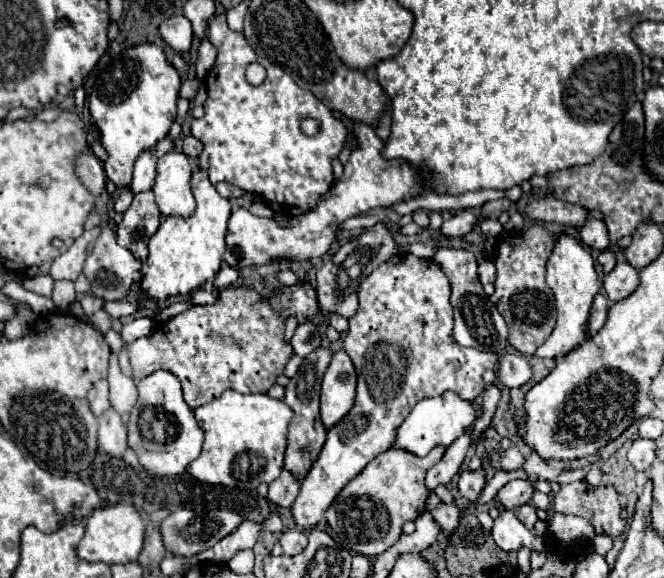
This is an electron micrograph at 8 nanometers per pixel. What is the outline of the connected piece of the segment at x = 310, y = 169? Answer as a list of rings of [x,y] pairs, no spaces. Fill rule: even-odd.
[[[216,15],[208,27],[208,39],[218,47],[218,57],[214,67],[206,75],[206,91],[208,99],[204,103],[204,117],[192,121],[192,135],[202,141],[204,149],[200,159],[200,167],[208,169],[212,185],[220,181],[228,181],[236,187],[242,187],[248,193],[258,193],[264,203],[280,215],[302,215],[310,207],[314,207],[316,199],[326,193],[332,183],[332,165],[330,159],[336,157],[348,137],[348,129],[340,119],[334,119],[330,109],[314,97],[314,93],[298,87],[278,65],[262,63],[266,67],[266,81],[258,87],[246,81],[246,67],[248,63],[258,61],[258,55],[248,45],[244,33],[230,31],[226,25],[226,15]],[[304,117],[314,117],[320,121],[320,131],[314,137],[306,137],[300,131],[300,121]]]

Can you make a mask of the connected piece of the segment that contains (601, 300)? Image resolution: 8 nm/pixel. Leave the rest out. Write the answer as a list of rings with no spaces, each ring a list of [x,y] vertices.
[[[598,293],[590,309],[590,335],[596,335],[604,327],[606,317],[608,317],[608,307],[610,307],[608,297],[604,293]]]

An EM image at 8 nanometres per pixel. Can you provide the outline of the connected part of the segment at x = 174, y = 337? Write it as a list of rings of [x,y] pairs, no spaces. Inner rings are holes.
[[[240,285],[222,289],[212,305],[196,305],[168,319],[156,327],[152,335],[128,343],[126,349],[136,381],[148,377],[158,369],[166,369],[180,379],[184,387],[184,399],[192,409],[196,409],[218,399],[226,389],[234,389],[238,393],[266,393],[276,383],[276,377],[284,373],[286,363],[294,355],[292,345],[284,341],[284,329],[284,317],[270,305],[268,297],[252,287]]]

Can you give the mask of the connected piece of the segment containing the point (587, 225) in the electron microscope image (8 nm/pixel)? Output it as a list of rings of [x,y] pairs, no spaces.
[[[588,217],[580,227],[576,227],[576,231],[578,231],[578,239],[590,249],[596,249],[596,251],[608,249],[610,241],[608,241],[608,231],[604,221]]]

